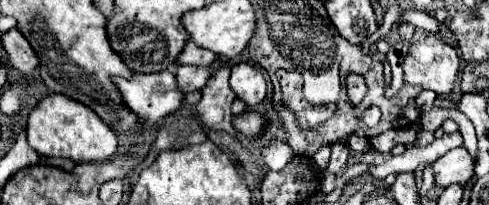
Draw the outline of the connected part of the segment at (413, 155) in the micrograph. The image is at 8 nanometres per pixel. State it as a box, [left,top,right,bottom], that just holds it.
[344,133,462,179]

